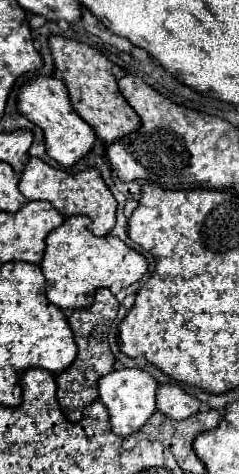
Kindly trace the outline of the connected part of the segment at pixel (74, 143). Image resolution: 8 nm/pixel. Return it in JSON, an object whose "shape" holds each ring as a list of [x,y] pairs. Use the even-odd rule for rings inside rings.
{"shape":[[[36,77],[28,81],[18,95],[20,113],[44,131],[46,153],[64,167],[76,165],[94,145],[94,129],[72,109],[66,85],[56,77]]]}

